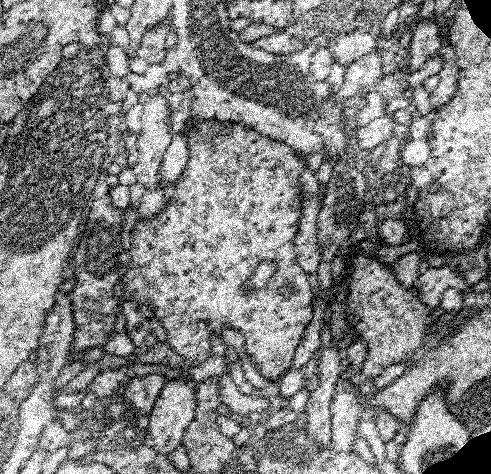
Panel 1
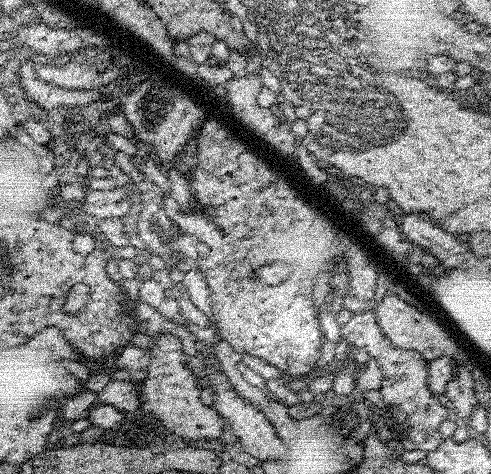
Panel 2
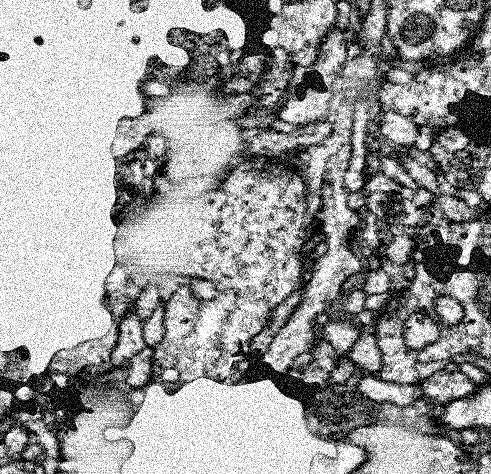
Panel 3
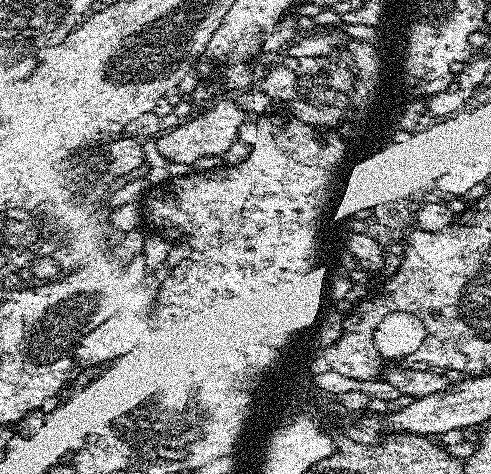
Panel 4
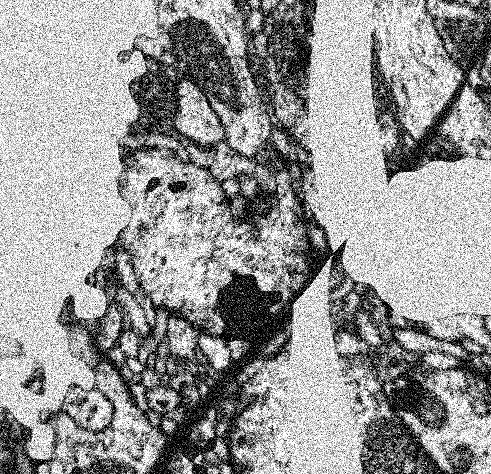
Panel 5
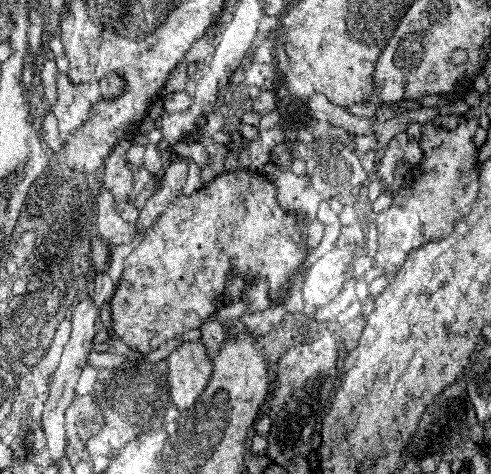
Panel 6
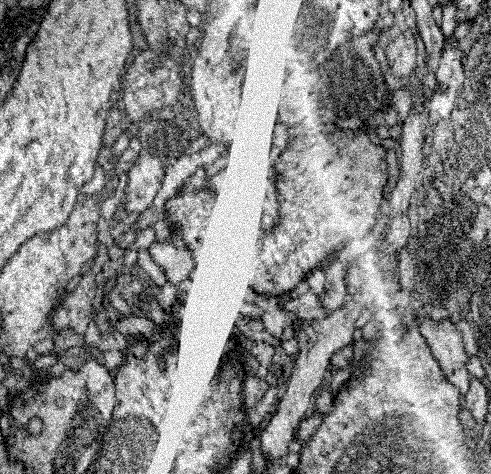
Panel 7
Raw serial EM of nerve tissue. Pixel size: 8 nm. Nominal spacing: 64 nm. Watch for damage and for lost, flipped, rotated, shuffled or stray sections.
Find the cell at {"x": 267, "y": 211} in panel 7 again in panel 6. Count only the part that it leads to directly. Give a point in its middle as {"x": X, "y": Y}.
{"x": 234, "y": 284}

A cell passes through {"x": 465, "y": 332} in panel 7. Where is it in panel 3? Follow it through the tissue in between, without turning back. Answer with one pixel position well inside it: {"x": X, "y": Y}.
{"x": 393, "y": 413}

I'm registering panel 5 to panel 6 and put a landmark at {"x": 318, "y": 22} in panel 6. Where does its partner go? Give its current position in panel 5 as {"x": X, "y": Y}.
{"x": 266, "y": 466}

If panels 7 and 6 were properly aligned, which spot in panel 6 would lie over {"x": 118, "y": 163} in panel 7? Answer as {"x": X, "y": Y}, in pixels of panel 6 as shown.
{"x": 346, "y": 306}

